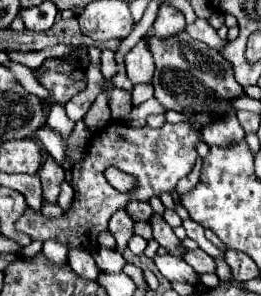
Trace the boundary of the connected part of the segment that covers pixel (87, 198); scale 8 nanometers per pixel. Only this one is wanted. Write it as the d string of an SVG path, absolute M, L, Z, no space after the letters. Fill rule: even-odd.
M112 120L106 128L102 128L102 134L98 138L92 138L88 144L88 154L80 164L72 168L74 176L74 200L72 208L64 212L58 220L48 220L40 212L34 212L28 208L28 212L22 216L22 222L18 222L18 230L26 232L34 240L58 240L66 244L68 248L82 248L88 252L94 252L98 248L98 234L102 230L108 230L108 220L116 210L126 208L130 200L142 200L148 202L150 196L156 196L160 192L174 192L180 178L184 178L194 162L196 162L196 142L200 140L200 134L192 130L188 124L164 124L162 128L130 128L124 122ZM116 166L118 170L130 174L136 178L136 190L132 192L118 192L108 184L104 178L104 170Z

